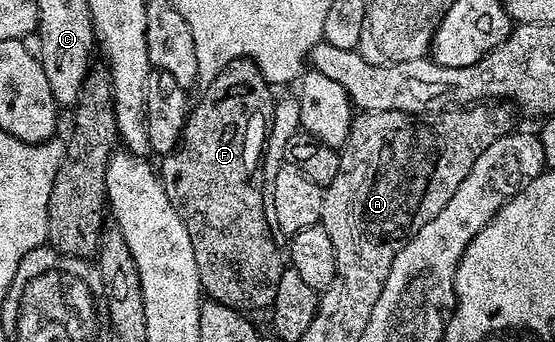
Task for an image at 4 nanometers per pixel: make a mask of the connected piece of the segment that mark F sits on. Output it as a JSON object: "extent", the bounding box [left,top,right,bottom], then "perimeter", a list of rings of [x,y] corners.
{"extent":[159,62,286,314],"perimeter":[[[238,62],[230,64],[224,68],[216,78],[208,85],[205,97],[201,101],[196,101],[195,107],[189,114],[185,122],[185,130],[181,133],[181,142],[174,152],[168,153],[165,160],[159,164],[159,175],[161,184],[165,188],[167,198],[175,206],[183,226],[187,226],[187,234],[191,234],[191,250],[195,250],[195,266],[199,270],[199,282],[201,291],[206,297],[223,306],[231,306],[236,312],[254,314],[260,308],[268,309],[275,298],[275,290],[279,290],[279,278],[284,274],[286,265],[283,263],[283,252],[277,249],[277,244],[273,241],[275,232],[269,226],[265,217],[263,206],[263,194],[261,193],[261,180],[259,173],[261,171],[261,161],[265,154],[265,141],[269,139],[269,124],[273,121],[273,106],[275,103],[274,89],[265,81],[263,74],[257,69],[256,64],[252,62]]]}

